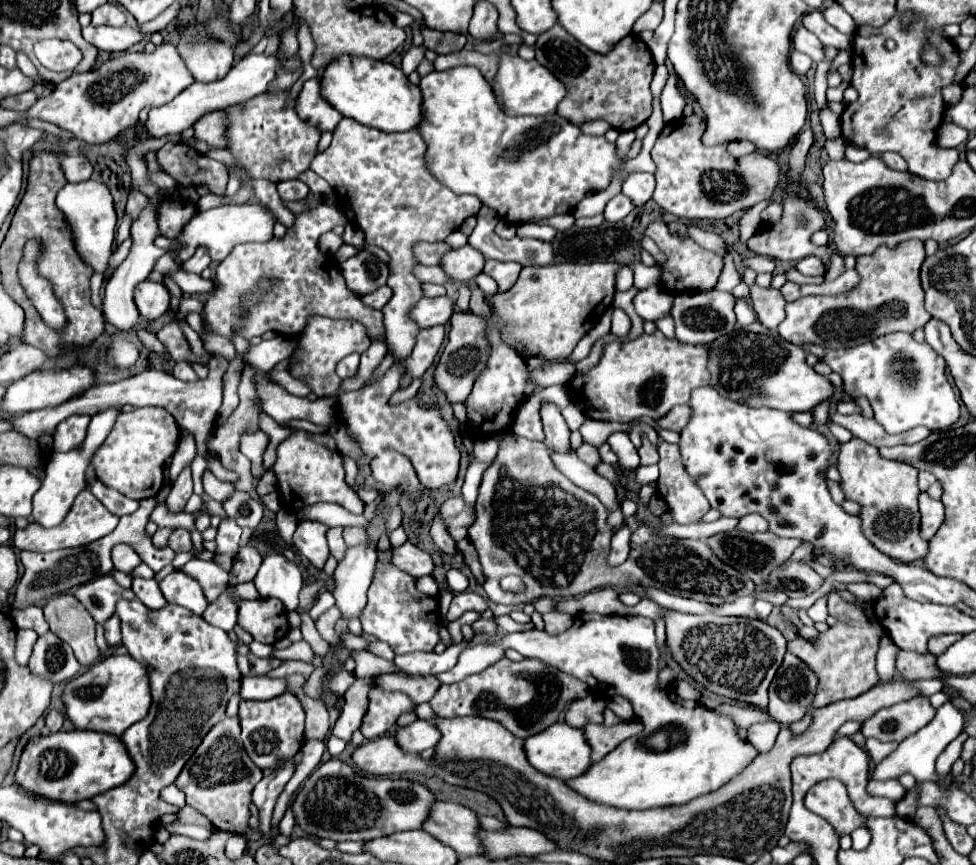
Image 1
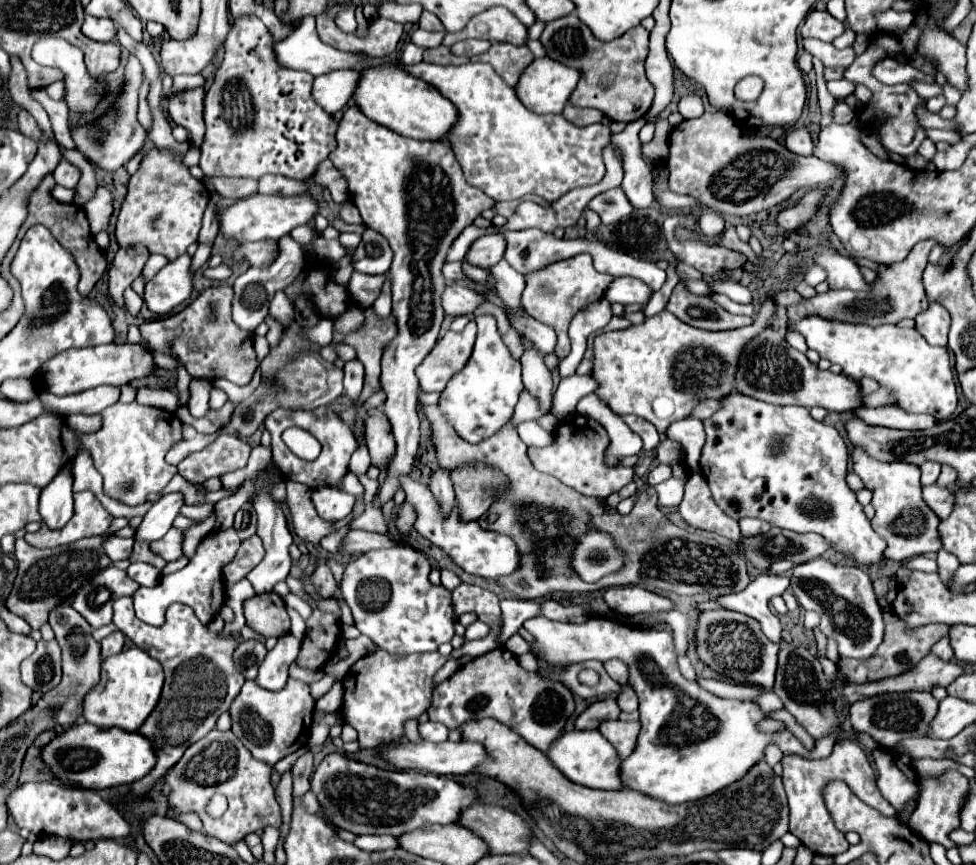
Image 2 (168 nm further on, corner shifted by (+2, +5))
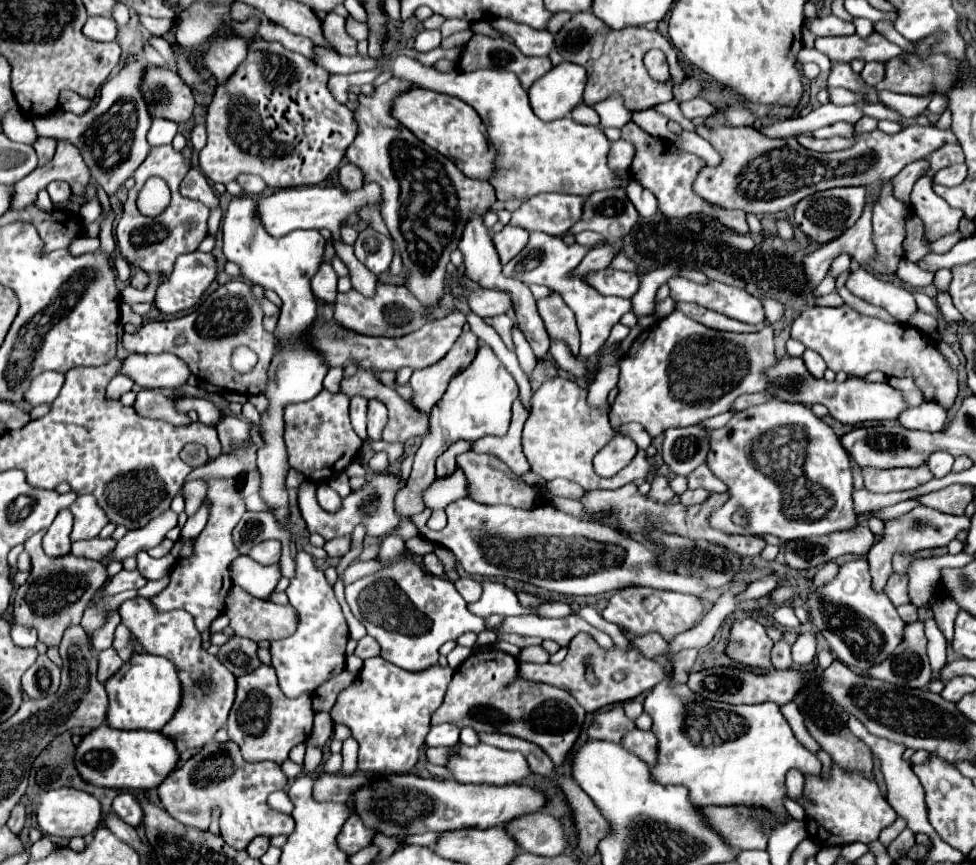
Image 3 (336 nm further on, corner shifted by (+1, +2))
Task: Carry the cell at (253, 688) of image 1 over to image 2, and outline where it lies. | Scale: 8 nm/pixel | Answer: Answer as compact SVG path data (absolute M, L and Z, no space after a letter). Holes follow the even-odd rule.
M291 633L279 637L277 645L267 653L265 661L261 663L259 677L255 681L269 691L283 689L289 678L289 666L296 659L300 645L301 641Z

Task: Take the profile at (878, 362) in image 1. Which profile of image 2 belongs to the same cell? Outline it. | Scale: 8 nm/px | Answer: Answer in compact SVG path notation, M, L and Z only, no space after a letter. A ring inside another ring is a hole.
M805 315L797 323L789 323L787 329L801 333L821 359L839 363L843 373L851 379L859 381L863 377L873 377L879 385L893 389L897 405L909 413L927 413L935 415L937 421L945 421L957 407L957 391L947 347L929 345L917 329L901 329L897 325L869 327L863 323L829 321L819 315Z

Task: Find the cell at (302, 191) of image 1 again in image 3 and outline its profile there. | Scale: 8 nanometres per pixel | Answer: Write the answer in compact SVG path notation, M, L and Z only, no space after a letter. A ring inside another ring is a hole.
M242 174L238 178L238 184L246 190L246 194L262 194L266 190L266 182L260 178L260 176L248 176L248 174Z

